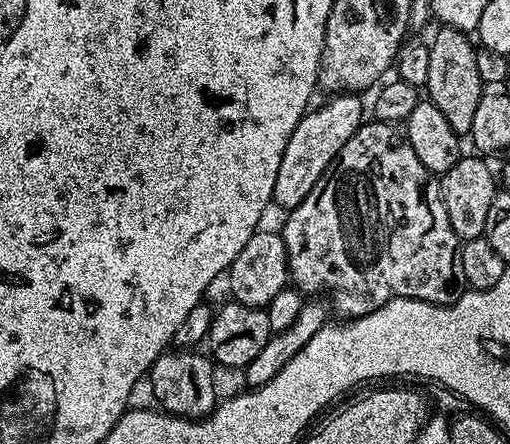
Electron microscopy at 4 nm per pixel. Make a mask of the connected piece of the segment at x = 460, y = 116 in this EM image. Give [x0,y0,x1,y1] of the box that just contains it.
[425,28,485,134]

